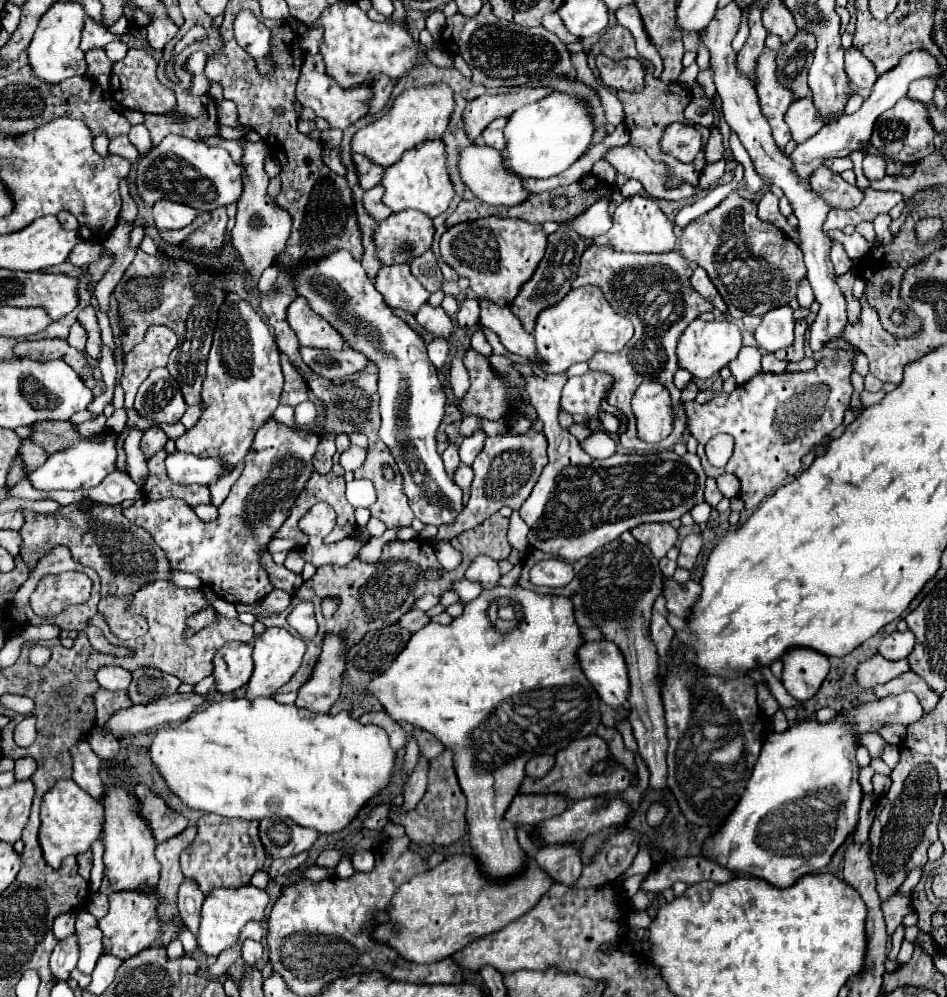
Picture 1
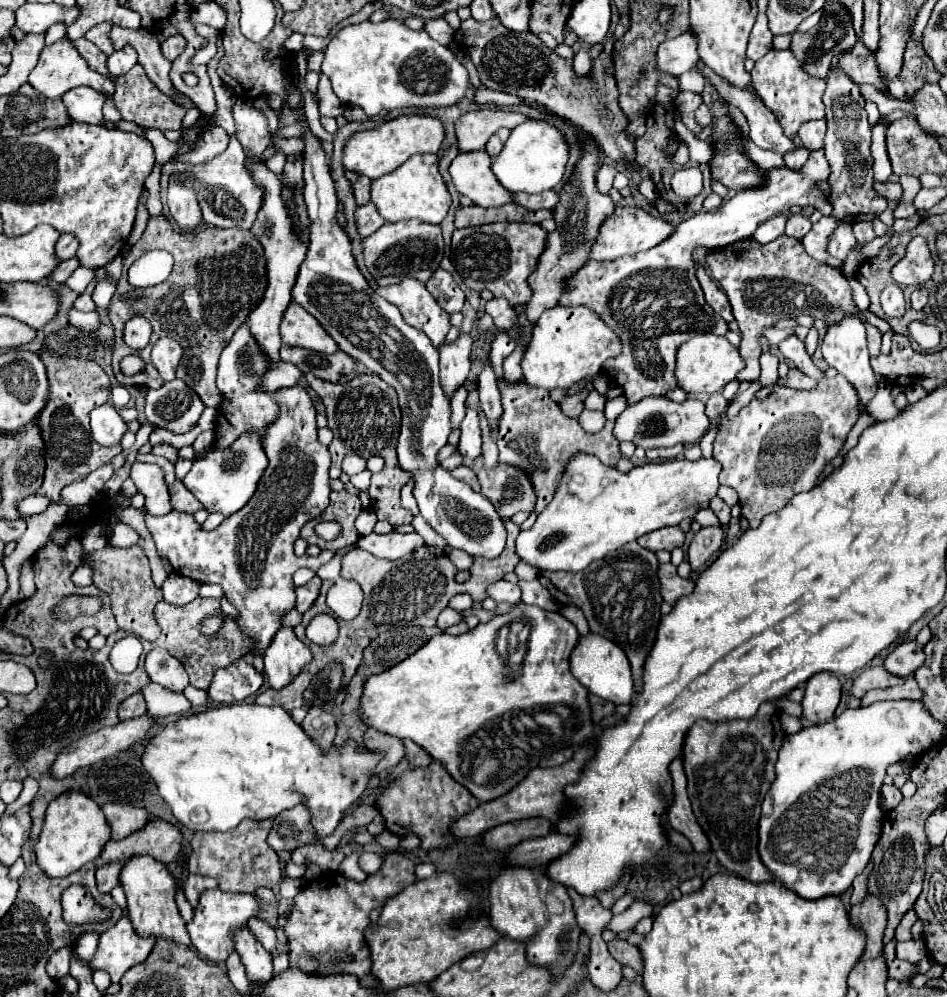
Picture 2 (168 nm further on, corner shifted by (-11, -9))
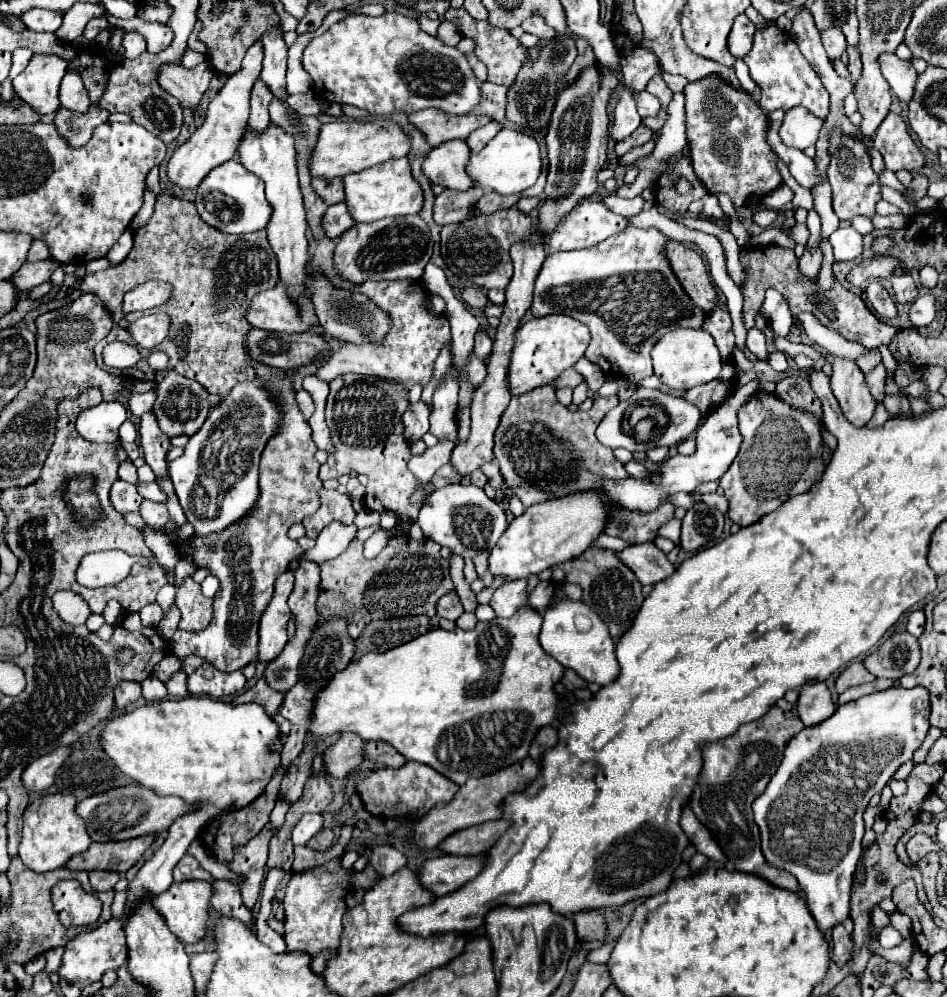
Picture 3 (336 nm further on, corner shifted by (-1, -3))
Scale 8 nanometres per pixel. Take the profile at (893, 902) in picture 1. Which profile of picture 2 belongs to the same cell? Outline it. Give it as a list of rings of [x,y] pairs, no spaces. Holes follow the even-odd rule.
[[[892,939],[892,943],[888,943],[888,947],[884,947],[884,957],[886,957],[886,965],[888,965],[888,979],[912,981],[918,975],[918,963],[906,963],[906,961],[896,959],[894,945],[896,945],[896,939]]]

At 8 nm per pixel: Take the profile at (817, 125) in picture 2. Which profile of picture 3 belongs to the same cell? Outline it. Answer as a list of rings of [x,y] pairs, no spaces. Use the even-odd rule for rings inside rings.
[[[794,107],[786,111],[784,123],[780,127],[780,137],[786,141],[786,145],[796,149],[806,149],[818,141],[818,133],[822,129],[824,121],[820,117],[814,117],[814,113]]]

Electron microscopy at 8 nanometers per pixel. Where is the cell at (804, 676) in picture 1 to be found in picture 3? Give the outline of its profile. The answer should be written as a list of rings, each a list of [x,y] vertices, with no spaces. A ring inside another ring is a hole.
[[[810,681],[810,685],[802,687],[800,697],[802,709],[798,709],[798,715],[806,727],[828,719],[836,711],[826,681]]]

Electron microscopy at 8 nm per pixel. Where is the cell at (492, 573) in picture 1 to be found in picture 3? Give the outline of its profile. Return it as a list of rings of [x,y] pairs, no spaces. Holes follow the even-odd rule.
[[[518,579],[518,581],[510,581],[504,583],[502,587],[498,587],[490,599],[492,609],[496,611],[498,617],[510,617],[516,613],[518,607],[526,605],[526,579]]]

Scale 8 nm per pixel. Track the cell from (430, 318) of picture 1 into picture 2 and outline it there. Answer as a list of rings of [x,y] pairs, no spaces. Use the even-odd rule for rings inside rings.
[[[462,333],[452,345],[440,345],[440,385],[444,387],[444,393],[448,399],[454,397],[454,393],[466,383],[470,373],[470,349],[472,349],[472,337],[468,333]]]

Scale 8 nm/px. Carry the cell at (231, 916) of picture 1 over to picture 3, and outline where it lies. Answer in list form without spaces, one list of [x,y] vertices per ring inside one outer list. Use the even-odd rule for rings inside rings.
[[[182,881],[172,883],[166,893],[160,893],[154,899],[154,907],[164,915],[168,929],[182,941],[182,943],[198,943],[208,931],[210,919],[210,897],[214,895],[214,887],[206,881]]]

